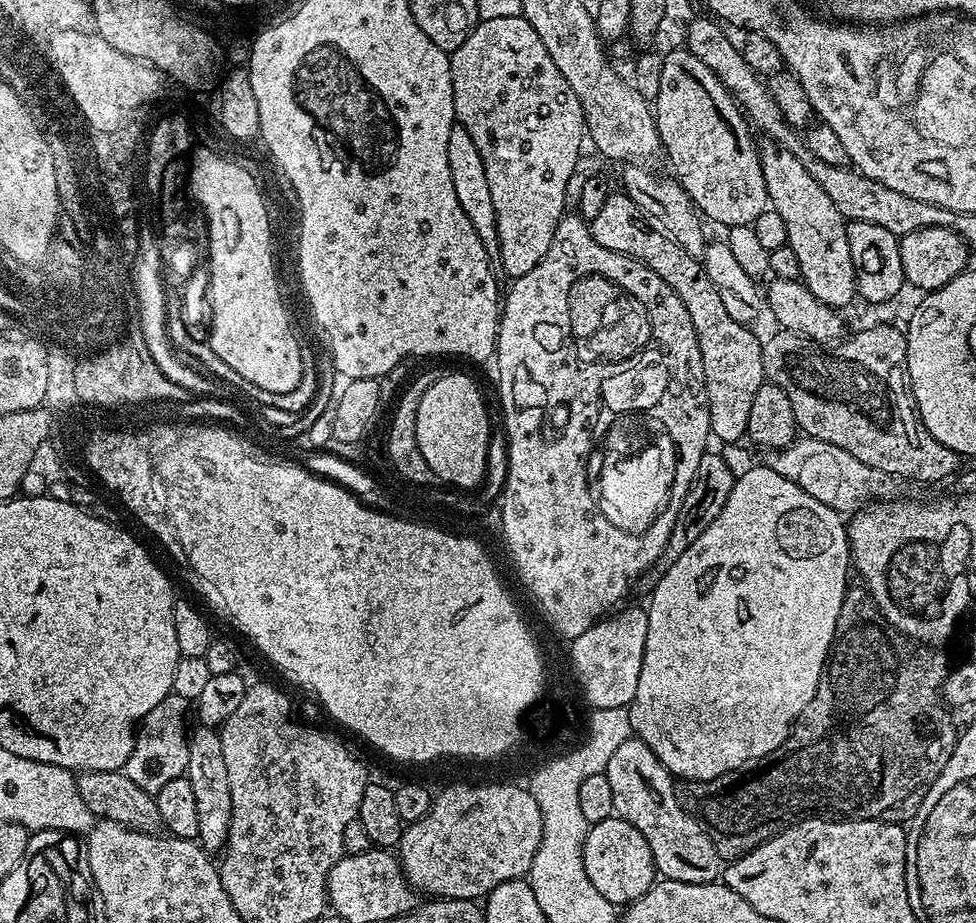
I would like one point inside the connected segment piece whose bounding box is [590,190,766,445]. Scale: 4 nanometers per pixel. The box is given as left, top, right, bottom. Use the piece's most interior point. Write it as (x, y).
(732, 363)

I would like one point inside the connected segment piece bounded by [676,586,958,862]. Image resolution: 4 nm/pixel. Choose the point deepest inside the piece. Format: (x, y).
(877, 728)

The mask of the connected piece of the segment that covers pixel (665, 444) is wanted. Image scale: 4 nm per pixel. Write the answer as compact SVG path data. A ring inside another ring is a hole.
M657 435L652 443L632 456L606 463L598 476L596 497L601 514L611 525L627 533L647 533L672 500L676 448L668 436Z

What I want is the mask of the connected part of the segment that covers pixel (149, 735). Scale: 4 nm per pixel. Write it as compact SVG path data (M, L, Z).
M175 694L162 698L162 702L158 702L158 706L154 706L154 710L144 716L134 733L136 741L130 758L122 769L130 782L154 794L162 790L166 782L174 782L174 778L187 773L190 758L190 723L188 724L187 716L190 716L190 702Z

